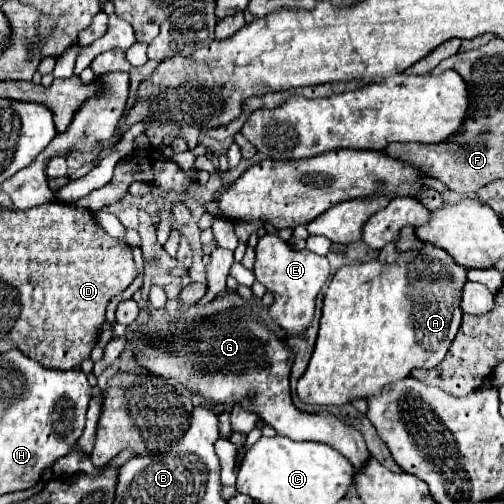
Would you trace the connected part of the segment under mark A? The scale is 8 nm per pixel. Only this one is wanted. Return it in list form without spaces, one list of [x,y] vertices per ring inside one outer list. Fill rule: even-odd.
[[[425,244],[423,250],[409,250],[399,256],[391,266],[383,266],[377,260],[341,266],[323,298],[323,316],[319,326],[317,344],[305,374],[297,382],[297,396],[305,404],[347,404],[357,398],[379,396],[385,386],[395,384],[411,374],[415,368],[435,368],[447,354],[459,326],[461,308],[459,292],[467,280],[467,270],[459,268],[447,252]]]

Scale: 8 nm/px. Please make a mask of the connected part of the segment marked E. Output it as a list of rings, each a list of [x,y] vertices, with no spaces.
[[[265,234],[255,246],[255,276],[273,294],[273,304],[269,306],[271,320],[283,328],[289,336],[303,334],[315,314],[315,298],[321,286],[329,278],[329,262],[325,256],[315,256],[307,250],[293,250],[277,234]]]

